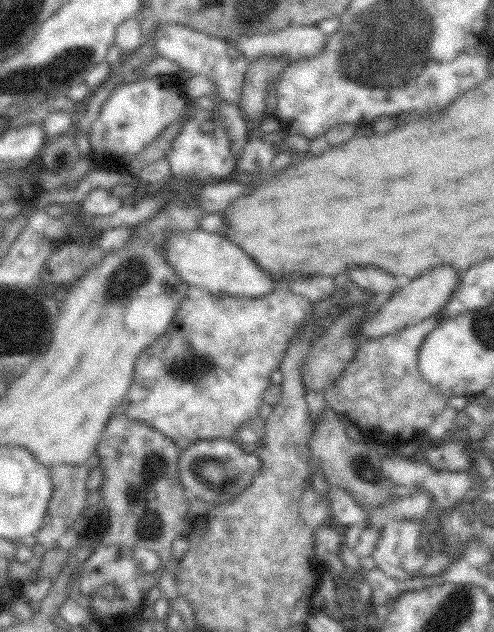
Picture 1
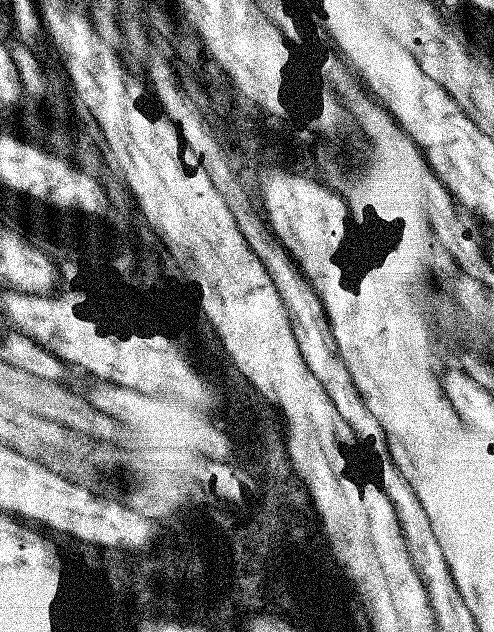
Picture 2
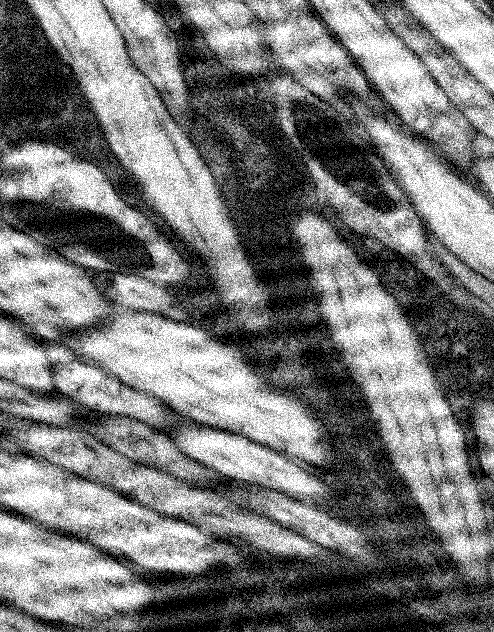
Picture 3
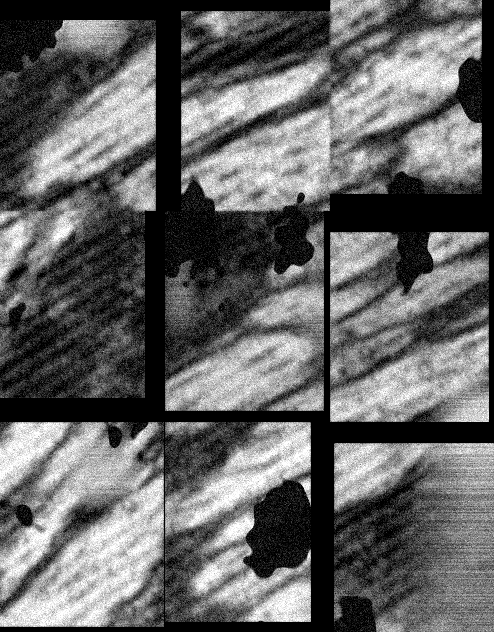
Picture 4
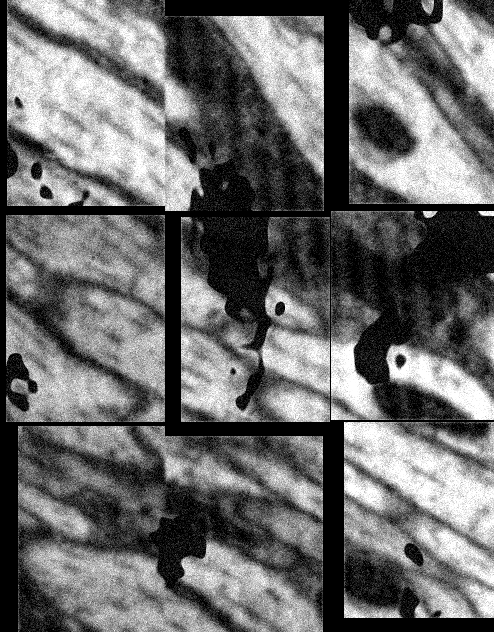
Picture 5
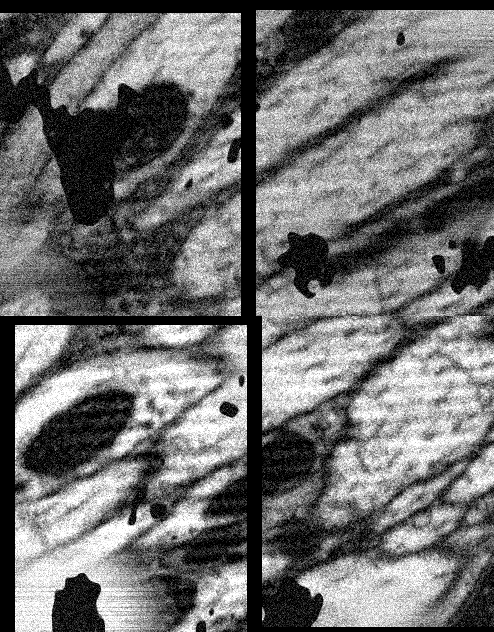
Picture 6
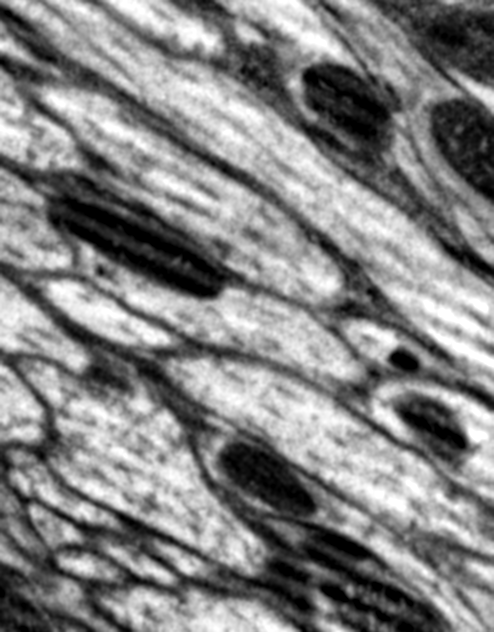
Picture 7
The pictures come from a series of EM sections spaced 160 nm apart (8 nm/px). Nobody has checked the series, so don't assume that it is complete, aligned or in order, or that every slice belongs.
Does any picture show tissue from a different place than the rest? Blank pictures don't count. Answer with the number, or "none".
1

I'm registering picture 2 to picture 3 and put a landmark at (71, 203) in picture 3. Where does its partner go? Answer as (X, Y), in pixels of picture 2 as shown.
(71, 203)

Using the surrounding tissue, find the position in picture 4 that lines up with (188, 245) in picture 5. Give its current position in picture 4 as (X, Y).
(314, 229)

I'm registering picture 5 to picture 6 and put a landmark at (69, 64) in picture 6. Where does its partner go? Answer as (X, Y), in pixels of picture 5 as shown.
(437, 44)

